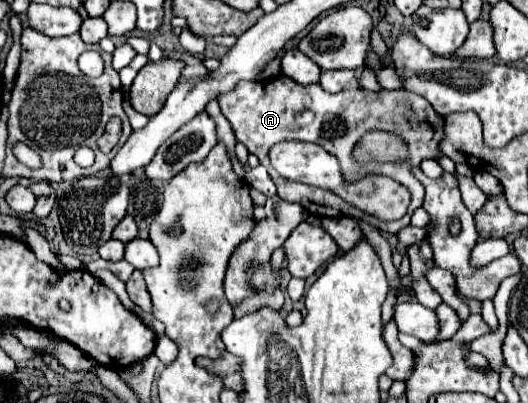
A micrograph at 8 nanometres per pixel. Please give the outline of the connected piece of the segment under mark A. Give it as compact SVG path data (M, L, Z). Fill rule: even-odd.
M278 76L276 82L238 82L230 94L220 94L218 98L220 108L224 118L230 122L234 136L240 144L248 148L250 154L256 154L260 158L260 164L268 170L270 178L274 180L278 188L278 196L296 202L304 206L314 216L354 216L354 218L364 218L368 224L380 228L382 232L396 234L400 228L410 224L410 218L416 208L422 206L425 196L425 189L412 174L412 166L418 166L424 158L434 158L438 152L438 142L444 136L444 118L434 112L430 102L420 98L418 94L408 94L408 90L382 90L380 94L374 94L370 90L362 88L346 88L336 94L328 94L320 88L320 84L296 84L294 80L286 76ZM370 130L384 130L384 132L396 132L408 146L408 162L396 162L396 164L378 164L378 162L356 162L354 160L354 148L360 142L360 138L370 132ZM286 140L304 140L304 142L314 142L332 152L344 170L348 178L358 178L368 172L384 174L402 186L408 188L412 194L408 212L400 220L384 222L376 216L364 214L362 210L356 210L356 206L348 204L340 196L332 194L330 190L320 190L316 186L306 186L300 182L292 182L282 178L274 166L270 164L268 152L270 146ZM354 170L354 174L352 174Z

